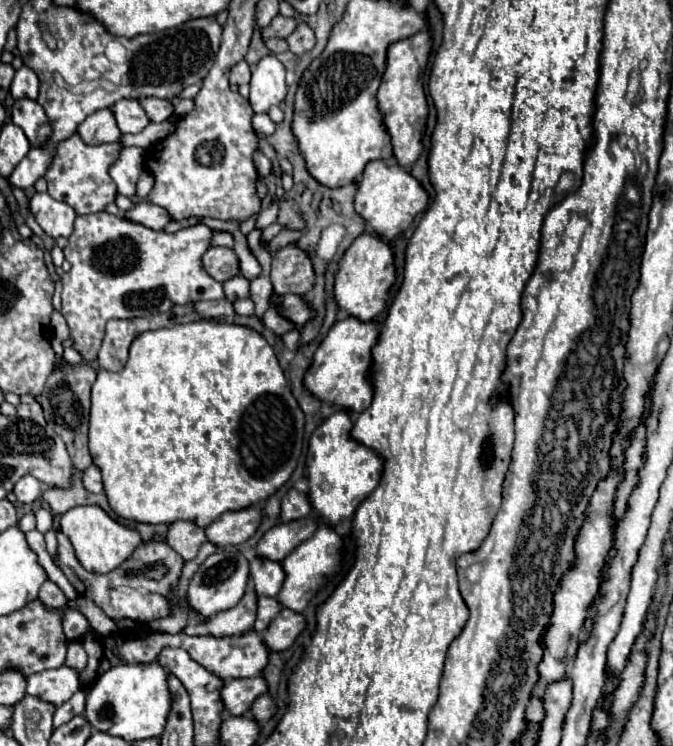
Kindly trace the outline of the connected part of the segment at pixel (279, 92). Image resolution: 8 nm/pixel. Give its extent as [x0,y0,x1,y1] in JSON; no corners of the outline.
[249,54,285,112]

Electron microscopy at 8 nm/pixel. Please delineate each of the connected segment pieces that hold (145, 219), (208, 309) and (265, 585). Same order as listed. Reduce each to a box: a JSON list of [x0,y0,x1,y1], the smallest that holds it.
[[123,200,171,230],[195,300,235,322],[251,558,285,598]]

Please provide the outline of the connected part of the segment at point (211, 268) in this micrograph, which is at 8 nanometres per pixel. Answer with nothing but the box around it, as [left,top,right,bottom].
[201,248,239,282]

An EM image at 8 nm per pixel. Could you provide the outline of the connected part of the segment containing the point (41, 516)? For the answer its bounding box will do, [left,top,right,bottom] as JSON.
[33,508,53,534]

